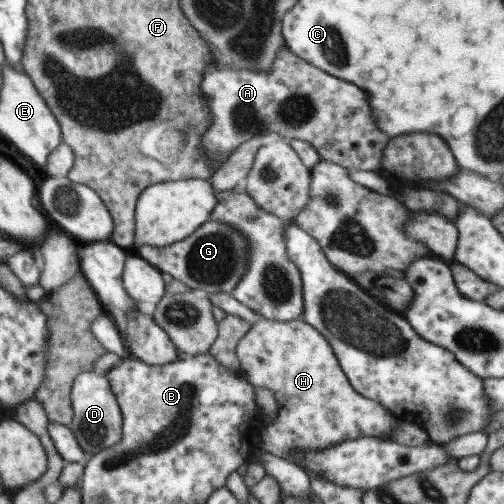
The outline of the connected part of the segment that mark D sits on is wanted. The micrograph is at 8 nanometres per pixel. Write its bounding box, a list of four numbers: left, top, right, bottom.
[68,371,122,455]

